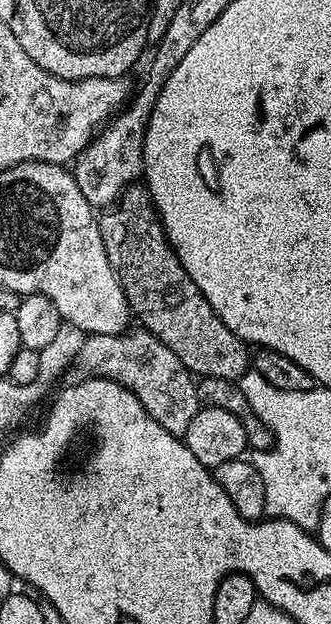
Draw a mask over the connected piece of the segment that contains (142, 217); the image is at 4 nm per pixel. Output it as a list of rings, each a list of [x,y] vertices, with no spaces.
[[[129,186],[120,193],[120,199],[111,205],[98,220],[100,238],[106,252],[106,258],[112,269],[116,271],[116,277],[120,279],[120,285],[124,296],[128,299],[128,307],[131,315],[141,320],[143,331],[154,334],[186,366],[188,371],[197,377],[213,376],[214,378],[226,378],[233,382],[250,368],[250,352],[245,341],[239,340],[230,329],[224,325],[222,318],[214,314],[210,302],[194,286],[190,274],[178,262],[174,250],[164,233],[164,227],[160,221],[160,215],[152,204],[152,197],[148,195],[148,189],[144,186]]]

